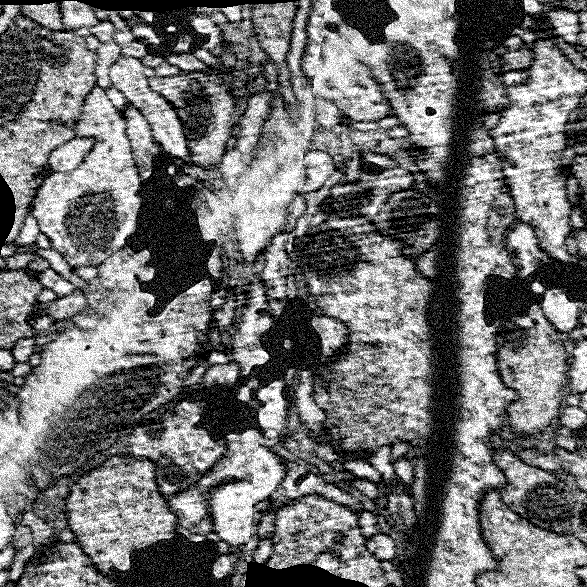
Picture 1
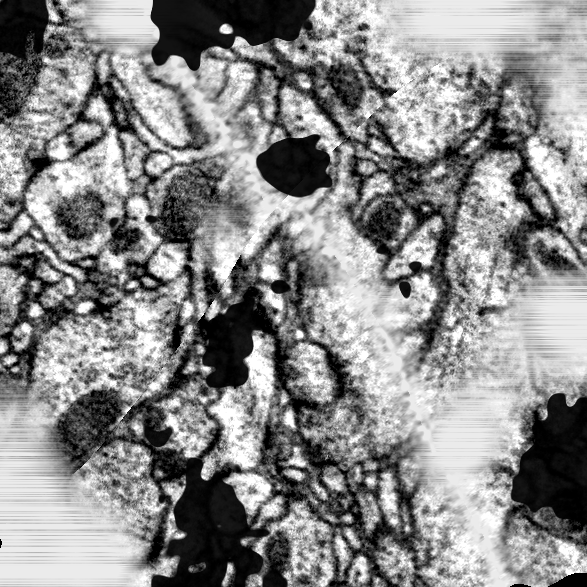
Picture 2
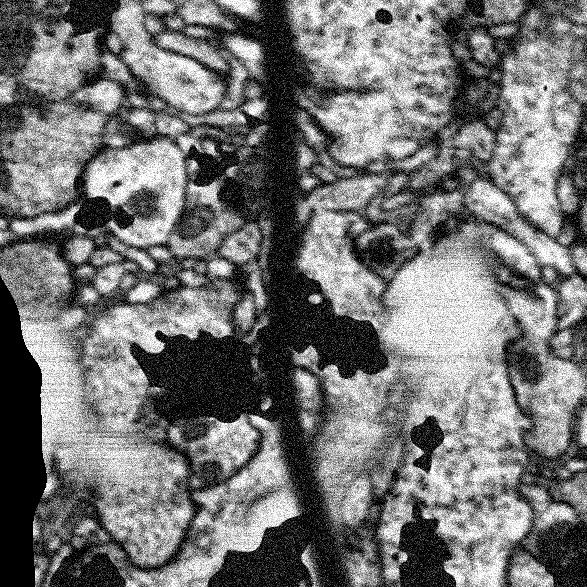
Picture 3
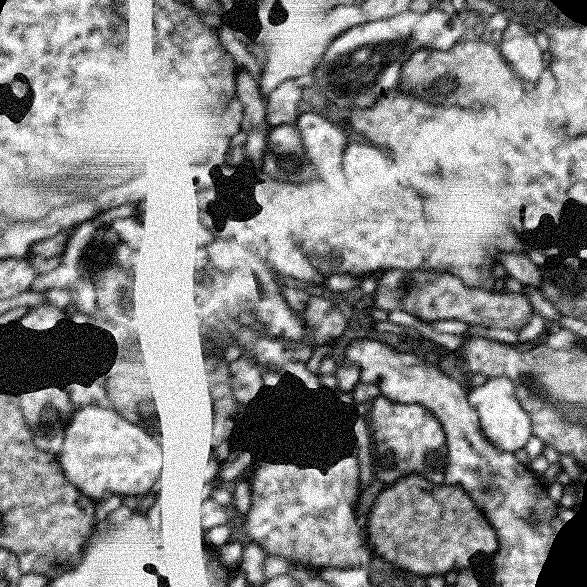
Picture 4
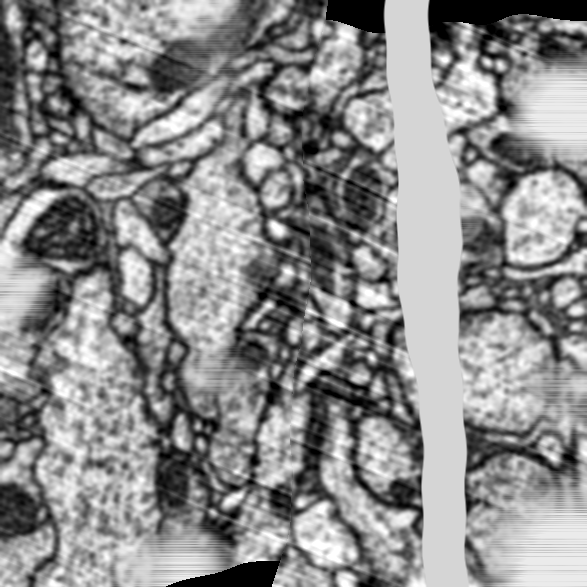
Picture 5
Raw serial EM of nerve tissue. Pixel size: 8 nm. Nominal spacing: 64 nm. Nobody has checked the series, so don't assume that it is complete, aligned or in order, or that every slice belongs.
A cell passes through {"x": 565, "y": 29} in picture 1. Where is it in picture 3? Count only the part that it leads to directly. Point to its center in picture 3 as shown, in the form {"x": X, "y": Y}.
{"x": 561, "y": 25}

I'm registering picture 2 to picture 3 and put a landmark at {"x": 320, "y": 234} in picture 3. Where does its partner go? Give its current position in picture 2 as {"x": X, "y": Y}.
{"x": 339, "y": 200}

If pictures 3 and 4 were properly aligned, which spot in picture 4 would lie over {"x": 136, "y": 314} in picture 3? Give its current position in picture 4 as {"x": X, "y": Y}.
{"x": 261, "y": 503}

